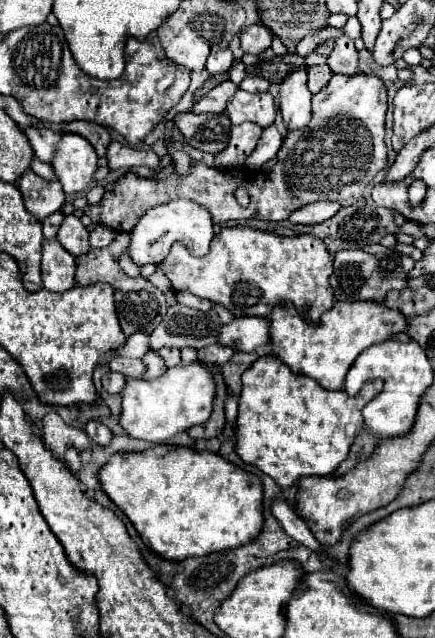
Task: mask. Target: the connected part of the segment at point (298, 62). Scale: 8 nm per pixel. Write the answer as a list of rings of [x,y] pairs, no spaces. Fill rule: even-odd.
[[[262,54],[260,64],[254,68],[246,68],[246,72],[250,76],[262,76],[270,82],[280,84],[286,78],[286,74],[292,74],[298,68],[306,68],[306,60],[302,56],[296,56],[296,54],[284,54],[284,56]]]

